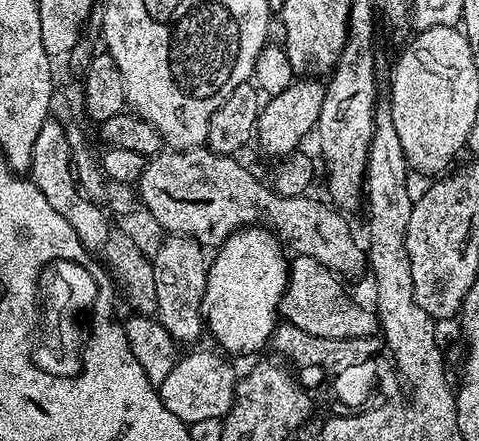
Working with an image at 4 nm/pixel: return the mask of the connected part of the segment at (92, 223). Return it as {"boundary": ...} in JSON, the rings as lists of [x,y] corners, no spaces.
{"boundary":[[[48,117],[45,125],[41,125],[41,133],[37,133],[29,178],[37,185],[37,189],[41,189],[41,193],[45,193],[45,201],[49,201],[49,205],[53,205],[53,209],[57,209],[57,213],[61,213],[61,217],[65,217],[65,221],[73,225],[73,230],[77,232],[77,237],[85,245],[85,249],[92,253],[102,252],[113,234],[113,228],[107,224],[108,212],[96,202],[79,195],[66,129],[64,124],[54,117]]]}

